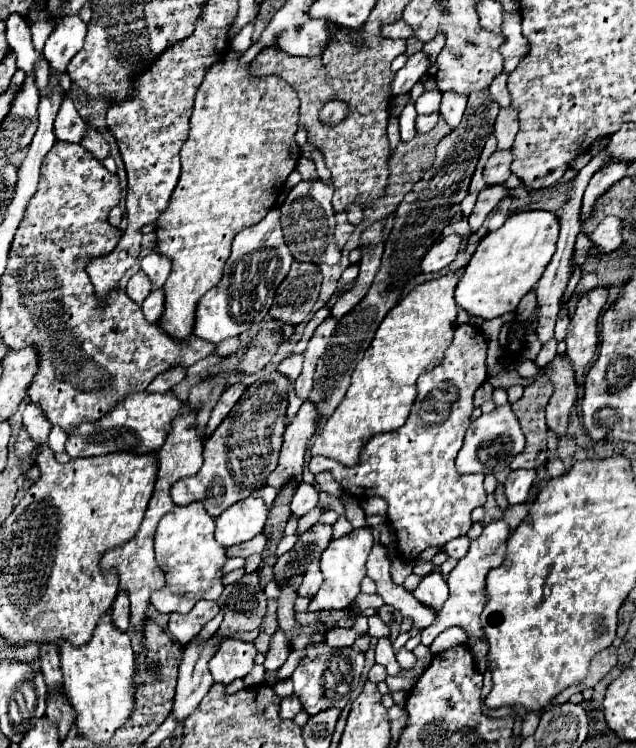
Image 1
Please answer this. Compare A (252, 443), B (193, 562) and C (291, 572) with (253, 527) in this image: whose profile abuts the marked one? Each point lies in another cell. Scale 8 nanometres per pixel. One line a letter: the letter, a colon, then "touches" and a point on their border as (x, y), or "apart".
A: touches (233, 504)
B: touches (215, 538)
C: apart

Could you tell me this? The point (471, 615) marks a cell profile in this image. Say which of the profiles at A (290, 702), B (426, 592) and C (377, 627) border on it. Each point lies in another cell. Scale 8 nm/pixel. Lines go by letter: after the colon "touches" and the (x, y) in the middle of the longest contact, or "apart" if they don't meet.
A: apart
B: touches (448, 593)
C: apart

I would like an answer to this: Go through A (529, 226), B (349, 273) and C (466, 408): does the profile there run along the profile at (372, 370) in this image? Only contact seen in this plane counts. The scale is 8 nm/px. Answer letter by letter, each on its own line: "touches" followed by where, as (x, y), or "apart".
A: touches (454, 292)
B: apart
C: touches (400, 425)

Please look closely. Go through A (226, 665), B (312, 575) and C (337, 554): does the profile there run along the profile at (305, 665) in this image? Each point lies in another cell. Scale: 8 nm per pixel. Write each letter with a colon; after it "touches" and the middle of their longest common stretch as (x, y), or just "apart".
A: apart
B: apart
C: apart

